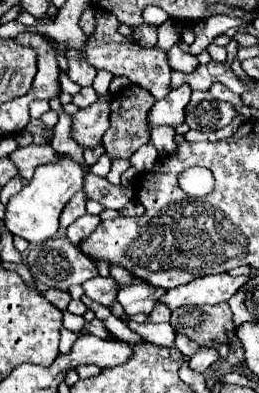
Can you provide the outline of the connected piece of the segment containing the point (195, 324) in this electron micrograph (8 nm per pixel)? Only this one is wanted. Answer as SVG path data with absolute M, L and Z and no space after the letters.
M227 302L205 308L193 306L191 310L177 308L177 312L171 314L171 326L175 332L187 334L187 338L197 344L207 344L213 340L227 344L227 332L235 330Z

